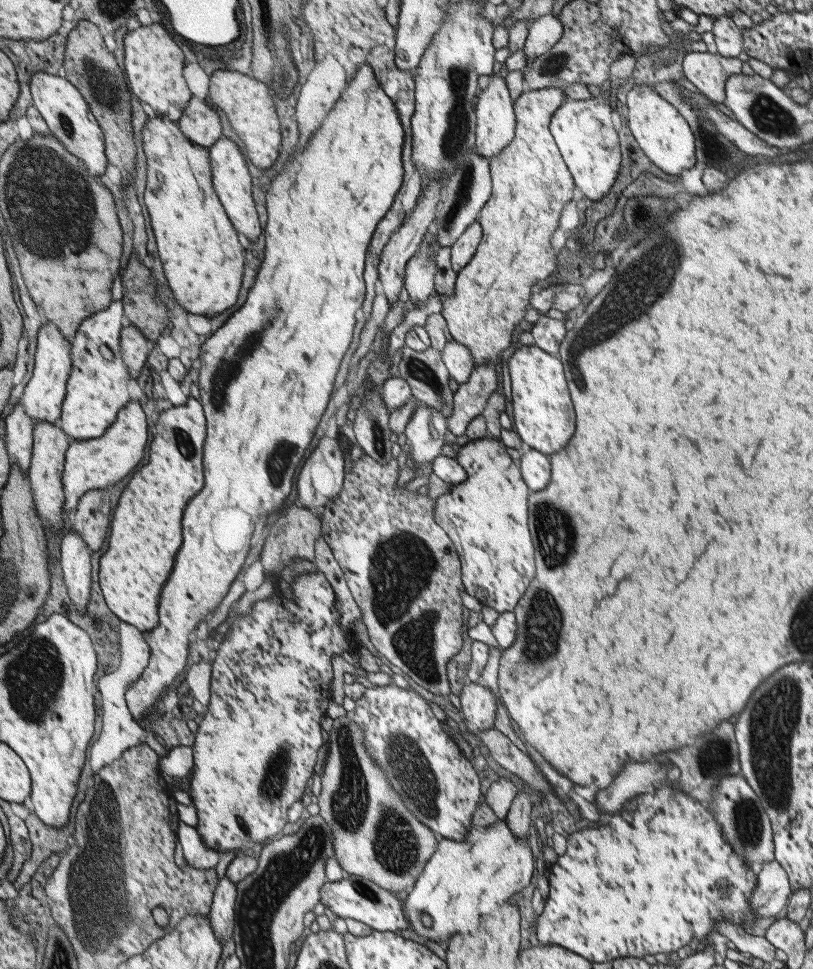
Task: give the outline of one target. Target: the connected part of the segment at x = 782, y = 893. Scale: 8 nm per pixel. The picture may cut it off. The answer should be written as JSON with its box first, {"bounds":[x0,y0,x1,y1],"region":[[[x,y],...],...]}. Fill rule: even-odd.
{"bounds":[752,860,793,918],"region":[[[773,860],[762,864],[756,873],[758,884],[752,898],[755,918],[776,918],[793,892],[787,872],[778,861]]]}

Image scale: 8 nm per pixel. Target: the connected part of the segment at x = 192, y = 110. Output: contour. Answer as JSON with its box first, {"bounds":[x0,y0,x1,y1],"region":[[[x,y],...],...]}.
{"bounds":[179,96,224,148],"region":[[[194,96],[191,105],[179,121],[182,130],[198,146],[213,148],[224,137],[224,122],[220,112],[200,97]]]}

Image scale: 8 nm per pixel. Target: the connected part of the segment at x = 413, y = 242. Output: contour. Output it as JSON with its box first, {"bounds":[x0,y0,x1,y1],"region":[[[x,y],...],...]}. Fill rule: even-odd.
{"bounds":[379,180,441,306],"region":[[[428,180],[429,185],[425,188],[424,194],[418,201],[410,205],[409,214],[403,219],[397,231],[390,237],[388,244],[381,254],[379,279],[383,284],[384,293],[389,300],[389,306],[394,306],[399,300],[402,288],[404,288],[405,268],[407,262],[418,252],[419,245],[422,244],[425,235],[432,229],[432,222],[435,217],[436,205],[440,202],[441,188],[440,180]]]}

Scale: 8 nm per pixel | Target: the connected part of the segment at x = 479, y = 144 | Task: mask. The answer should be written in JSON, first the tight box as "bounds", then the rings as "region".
{"bounds":[474,74,516,160],"region":[[[496,74],[487,76],[487,80],[488,87],[480,91],[479,101],[475,106],[478,121],[474,150],[490,160],[500,155],[514,140],[516,116],[506,82]]]}

